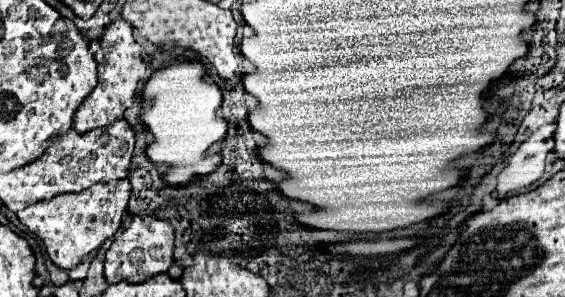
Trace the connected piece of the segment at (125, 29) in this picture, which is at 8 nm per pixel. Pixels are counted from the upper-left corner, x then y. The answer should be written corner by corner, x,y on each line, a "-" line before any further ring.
116,18
110,26
106,26
104,36
100,38
100,48
96,52
98,62
98,84
84,98
80,108
74,114
74,128
78,132
88,132
100,126
108,126
122,118
124,110
134,104
134,94
138,82
150,76
150,68
142,58
142,46
132,38
132,24
124,18

